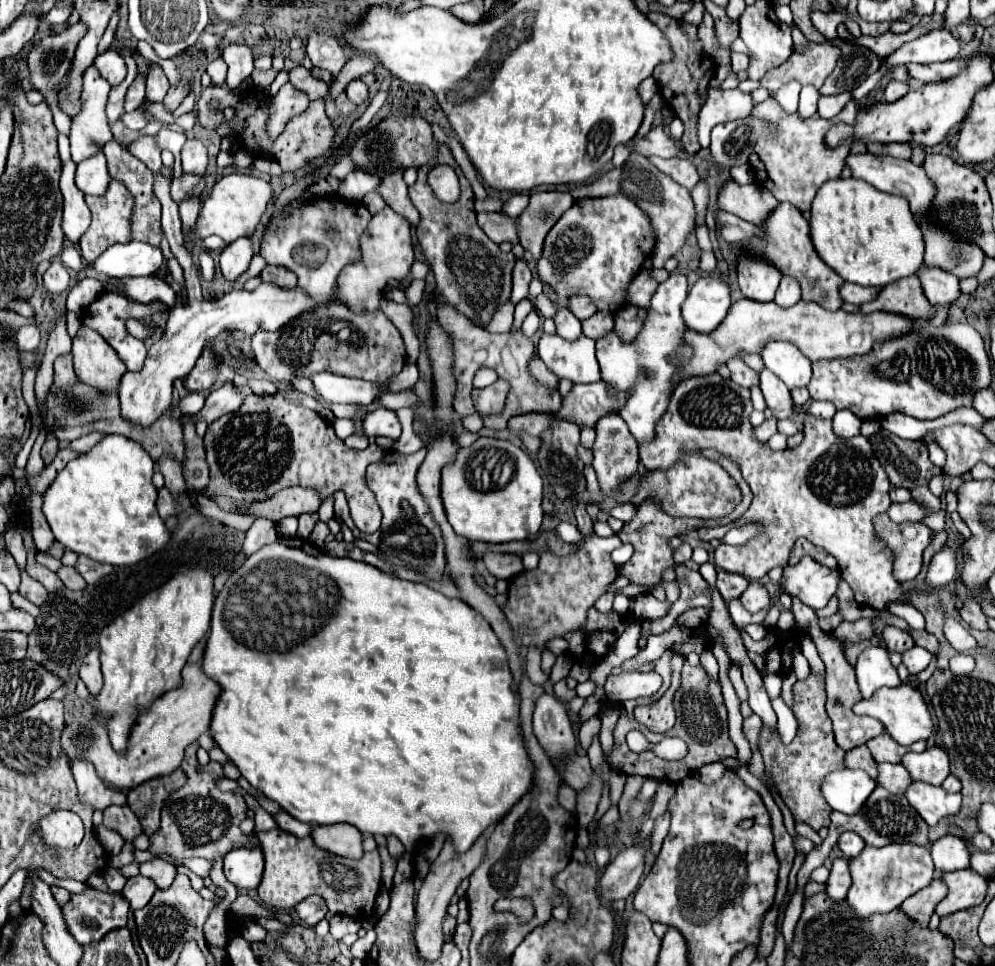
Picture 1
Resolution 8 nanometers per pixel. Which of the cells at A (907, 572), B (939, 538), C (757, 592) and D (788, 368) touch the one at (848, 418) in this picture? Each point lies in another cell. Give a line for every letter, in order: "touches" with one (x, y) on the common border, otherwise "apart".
A: apart
B: apart
C: apart
D: apart

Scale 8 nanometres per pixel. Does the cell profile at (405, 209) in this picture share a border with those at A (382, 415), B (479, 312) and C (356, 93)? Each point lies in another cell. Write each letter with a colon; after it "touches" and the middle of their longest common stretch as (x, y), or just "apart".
A: apart
B: touches (414, 206)
C: apart

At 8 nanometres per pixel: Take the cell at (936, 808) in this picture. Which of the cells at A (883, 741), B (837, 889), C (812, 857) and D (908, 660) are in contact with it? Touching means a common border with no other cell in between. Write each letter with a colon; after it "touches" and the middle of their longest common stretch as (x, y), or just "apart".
A: apart
B: apart
C: touches (916, 811)
D: apart

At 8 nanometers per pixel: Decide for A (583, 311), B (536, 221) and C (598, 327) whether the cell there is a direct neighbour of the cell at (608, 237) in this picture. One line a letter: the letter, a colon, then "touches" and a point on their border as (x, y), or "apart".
A: touches (588, 296)
B: touches (553, 226)
C: touches (605, 311)

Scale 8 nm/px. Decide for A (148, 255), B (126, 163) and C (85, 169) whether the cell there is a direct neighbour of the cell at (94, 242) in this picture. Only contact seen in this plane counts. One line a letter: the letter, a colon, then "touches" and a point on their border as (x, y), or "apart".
A: touches (109, 246)
B: touches (133, 204)
C: touches (100, 196)

